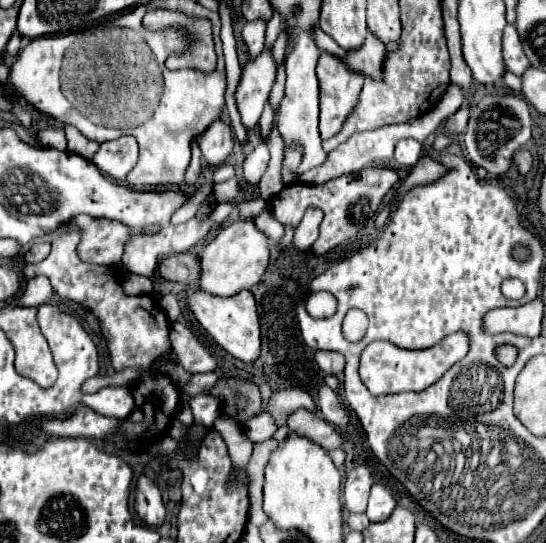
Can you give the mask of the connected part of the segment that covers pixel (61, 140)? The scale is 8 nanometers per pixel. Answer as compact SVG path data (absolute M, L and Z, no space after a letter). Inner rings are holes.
M43 129L37 133L39 143L45 147L55 147L55 149L67 149L65 145L65 133L63 129Z

